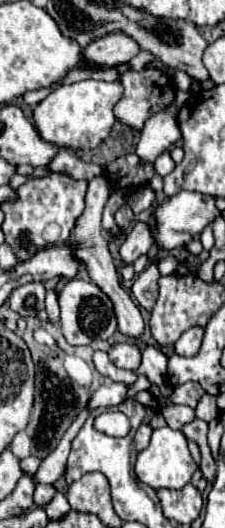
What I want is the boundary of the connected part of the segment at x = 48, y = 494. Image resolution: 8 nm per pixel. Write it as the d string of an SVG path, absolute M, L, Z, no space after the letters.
M38 484L36 490L34 490L34 502L36 506L46 506L56 494L56 488L50 486L50 484Z

